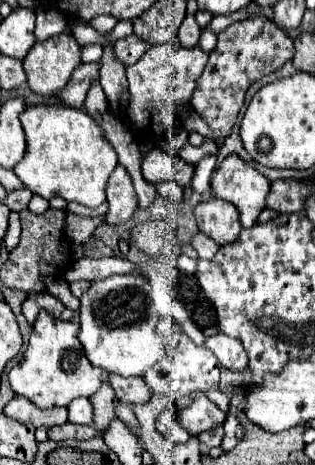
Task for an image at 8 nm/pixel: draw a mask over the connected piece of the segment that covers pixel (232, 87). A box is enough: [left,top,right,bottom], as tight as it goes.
[190,16,294,138]

